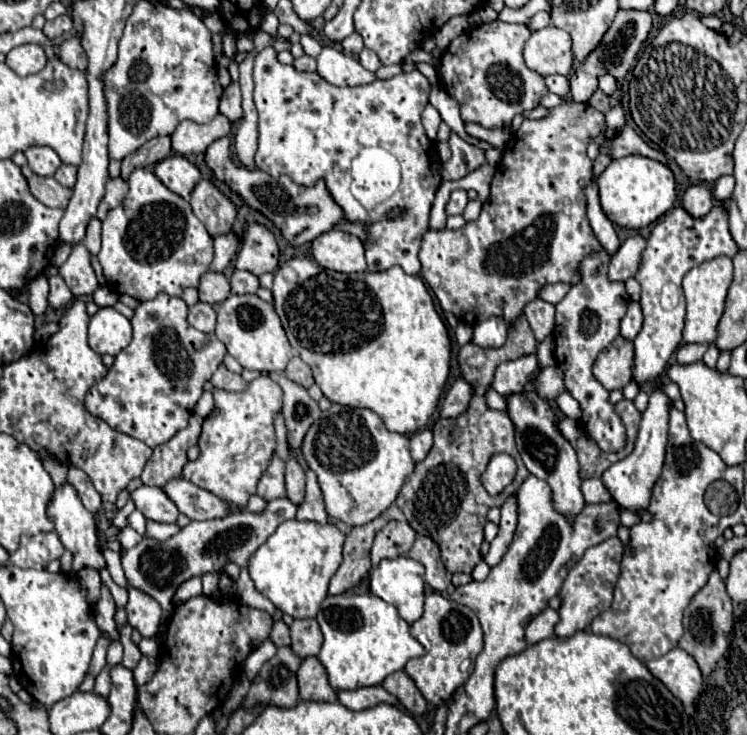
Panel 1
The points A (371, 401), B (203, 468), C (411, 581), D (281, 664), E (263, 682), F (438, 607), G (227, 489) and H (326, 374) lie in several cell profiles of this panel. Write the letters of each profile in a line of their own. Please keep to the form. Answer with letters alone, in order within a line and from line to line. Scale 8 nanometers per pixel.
A H
B G
C
D E
F

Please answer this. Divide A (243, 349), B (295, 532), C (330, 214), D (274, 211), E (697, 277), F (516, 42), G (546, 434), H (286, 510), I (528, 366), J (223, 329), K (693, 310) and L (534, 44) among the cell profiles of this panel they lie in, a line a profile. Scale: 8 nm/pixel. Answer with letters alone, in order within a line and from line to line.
A J
B
C D
E K
F
G
H
I
L

